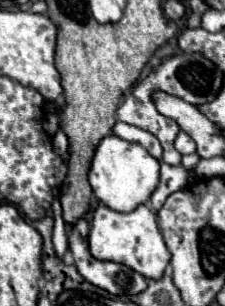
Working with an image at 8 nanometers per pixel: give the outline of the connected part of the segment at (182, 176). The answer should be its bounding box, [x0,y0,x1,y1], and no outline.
[150,162,188,210]

